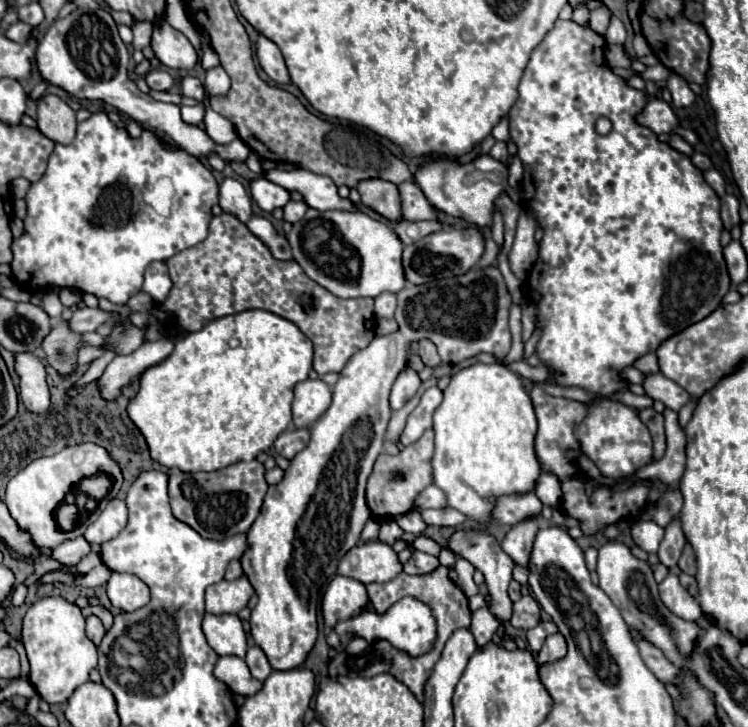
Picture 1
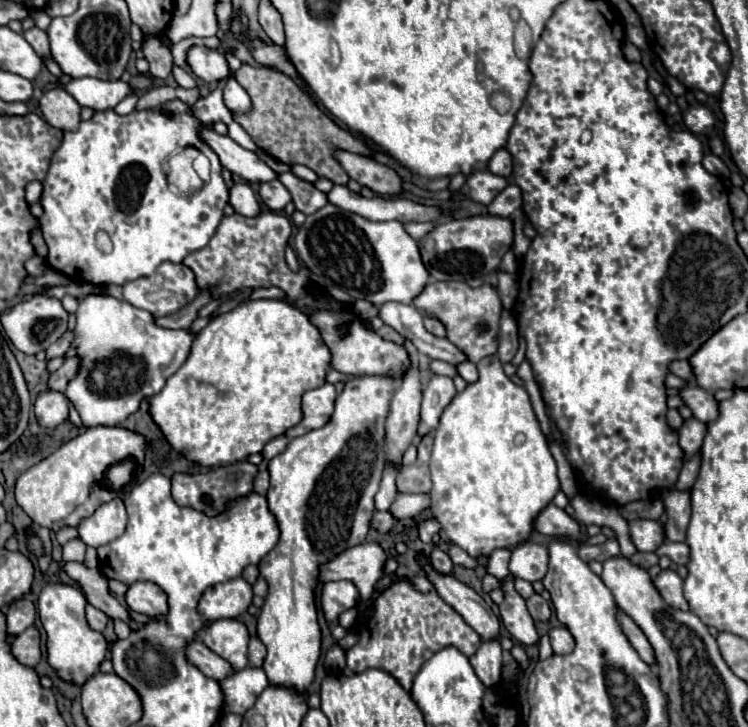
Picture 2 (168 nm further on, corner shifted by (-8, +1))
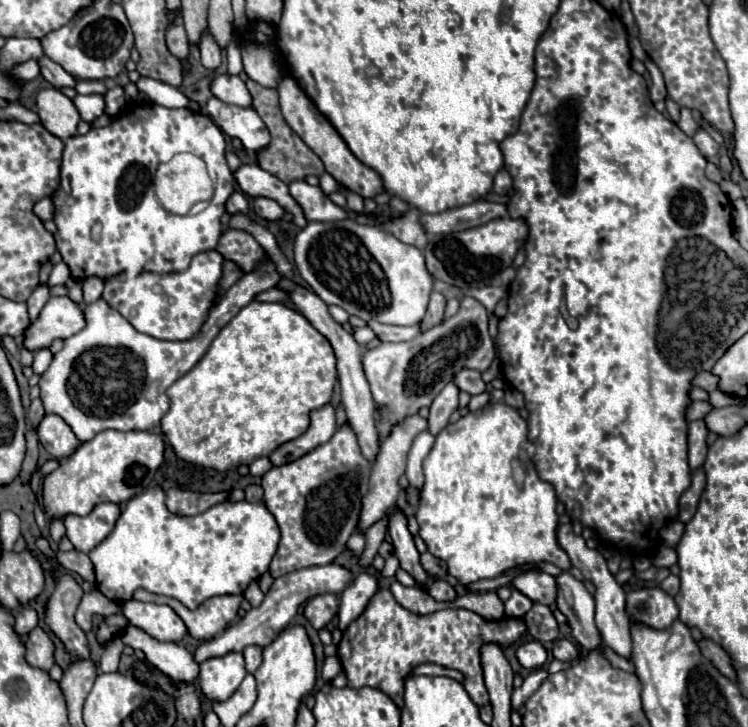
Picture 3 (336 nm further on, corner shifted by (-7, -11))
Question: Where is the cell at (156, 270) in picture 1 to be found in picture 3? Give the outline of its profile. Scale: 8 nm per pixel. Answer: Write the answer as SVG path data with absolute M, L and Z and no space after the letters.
M208 250L196 254L184 272L142 272L132 282L128 282L128 276L122 272L104 282L102 298L144 334L160 340L188 340L200 334L218 298L222 264L224 256Z

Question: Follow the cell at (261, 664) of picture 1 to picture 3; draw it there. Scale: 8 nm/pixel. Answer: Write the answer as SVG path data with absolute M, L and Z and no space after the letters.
M248 646L244 648L244 660L246 660L246 670L250 674L256 672L256 668L262 664L262 648L260 646Z

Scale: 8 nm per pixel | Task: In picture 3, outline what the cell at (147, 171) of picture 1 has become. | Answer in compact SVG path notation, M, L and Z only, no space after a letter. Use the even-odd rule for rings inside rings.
M136 104L122 114L104 128L90 128L88 134L66 140L62 182L52 196L58 226L54 238L64 262L78 280L88 276L106 280L116 272L138 276L144 270L154 270L154 258L162 256L176 262L176 270L188 268L192 256L216 248L222 234L220 216L226 210L224 204L236 190L224 156L224 134L208 116L188 108L176 110L156 104ZM176 152L200 156L208 164L208 176L214 184L212 198L194 204L188 214L170 214L154 190L158 166L170 162ZM94 222L102 224L98 242L92 240Z

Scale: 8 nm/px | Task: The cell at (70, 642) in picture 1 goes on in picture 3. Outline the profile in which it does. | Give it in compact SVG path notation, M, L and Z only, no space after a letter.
M64 574L56 582L56 590L46 606L46 624L64 642L70 656L76 656L76 652L80 652L80 656L88 656L90 652L82 628L74 622L74 612L82 594L82 586L70 574Z

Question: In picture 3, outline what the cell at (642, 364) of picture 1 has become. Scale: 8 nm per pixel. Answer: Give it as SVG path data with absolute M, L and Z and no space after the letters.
M700 372L700 374L694 378L692 384L694 384L694 386L700 386L700 388L704 388L704 390L708 390L708 392L714 392L714 390L718 388L718 376L712 374L712 372Z

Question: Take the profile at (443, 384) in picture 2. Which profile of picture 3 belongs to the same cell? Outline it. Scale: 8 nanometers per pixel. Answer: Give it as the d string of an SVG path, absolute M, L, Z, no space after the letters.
M448 384L440 396L436 396L436 400L430 406L430 418L428 418L428 430L436 436L446 424L450 414L458 408L458 392L460 388L456 384Z

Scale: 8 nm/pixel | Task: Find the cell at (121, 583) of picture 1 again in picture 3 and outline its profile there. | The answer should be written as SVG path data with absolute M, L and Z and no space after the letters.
M128 600L122 602L120 608L132 626L144 630L148 636L160 642L180 642L188 634L186 624L166 604Z

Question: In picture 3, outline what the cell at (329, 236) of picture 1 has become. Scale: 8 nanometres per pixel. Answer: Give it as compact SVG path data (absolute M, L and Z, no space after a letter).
M354 220L340 222L310 222L294 238L294 262L306 284L326 302L344 308L350 316L362 320L376 320L380 324L412 326L418 324L424 314L432 292L432 274L426 270L424 254L410 244L400 242L382 228L370 224L358 224Z

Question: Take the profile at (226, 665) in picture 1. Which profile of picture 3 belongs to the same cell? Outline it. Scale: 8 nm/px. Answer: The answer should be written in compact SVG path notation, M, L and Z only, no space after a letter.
M128 626L124 630L122 642L126 646L132 646L134 650L142 650L152 666L156 666L160 672L164 672L170 678L176 680L196 680L198 664L192 660L192 654L174 642L158 642L146 632L142 632L136 626Z

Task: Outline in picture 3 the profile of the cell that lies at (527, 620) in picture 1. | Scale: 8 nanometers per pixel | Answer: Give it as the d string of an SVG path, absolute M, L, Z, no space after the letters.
M534 604L530 612L524 616L528 632L538 642L552 642L558 638L558 622L552 610L544 604Z

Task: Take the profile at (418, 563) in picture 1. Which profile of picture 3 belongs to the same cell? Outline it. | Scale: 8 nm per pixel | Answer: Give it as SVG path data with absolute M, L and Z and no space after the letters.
M436 580L430 588L428 588L428 594L436 600L436 602L454 602L456 600L456 592L454 588L444 582L444 580Z

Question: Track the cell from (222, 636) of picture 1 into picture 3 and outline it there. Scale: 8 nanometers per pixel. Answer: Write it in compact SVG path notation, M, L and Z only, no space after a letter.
M232 652L222 658L212 658L200 664L198 672L198 688L212 704L228 700L240 682L246 676L244 668L244 656L238 652Z

